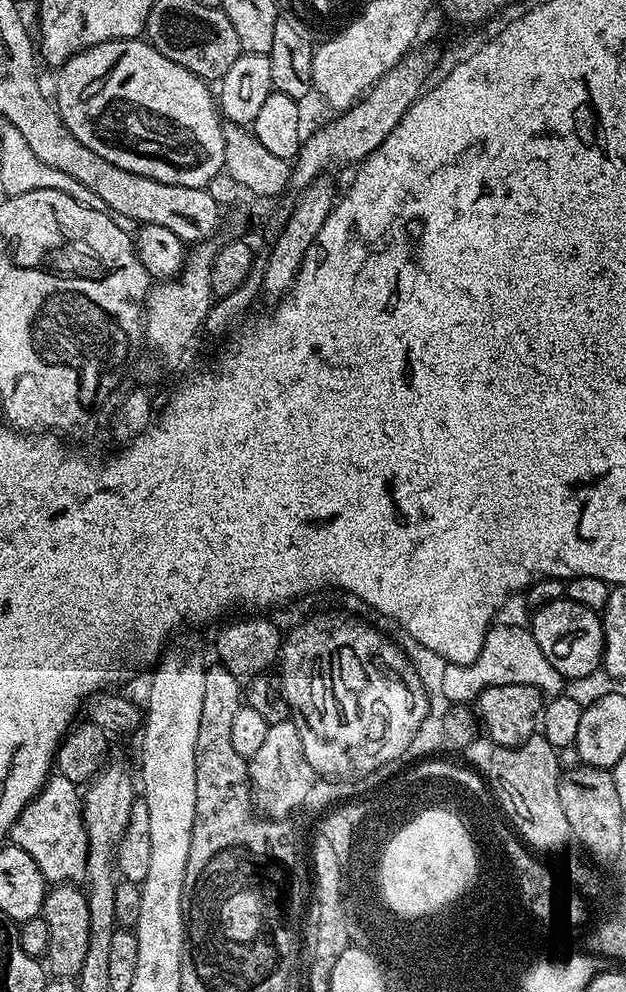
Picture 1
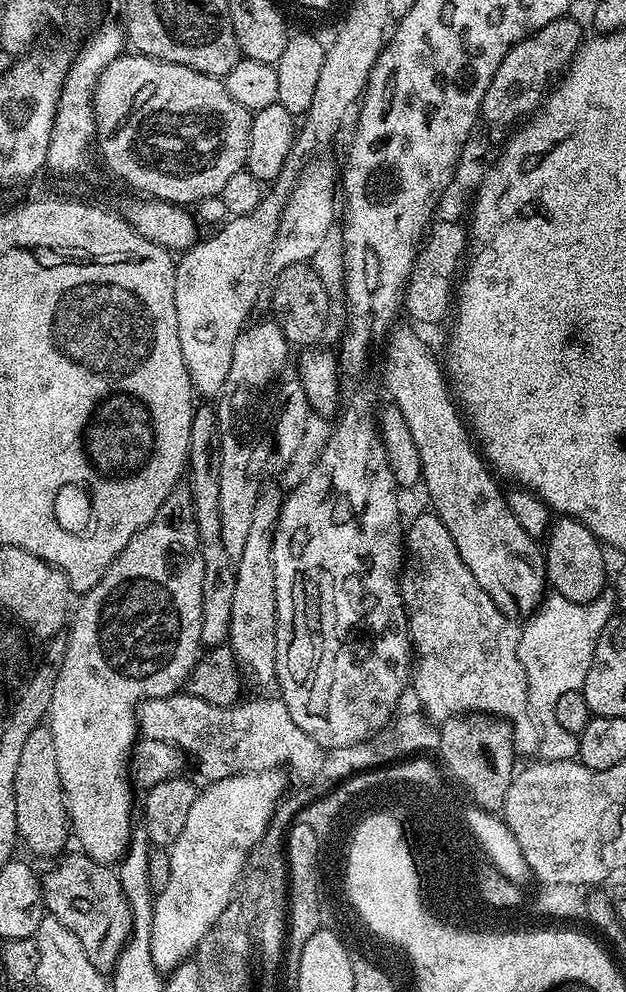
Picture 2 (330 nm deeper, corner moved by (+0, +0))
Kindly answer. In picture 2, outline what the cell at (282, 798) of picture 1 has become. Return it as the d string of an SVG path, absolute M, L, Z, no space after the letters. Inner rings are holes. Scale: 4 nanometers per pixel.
M280 768L265 772L238 773L236 776L213 780L204 786L208 788L201 787L197 791L194 806L190 806L190 814L186 817L186 826L182 826L178 842L170 845L170 882L166 882L166 890L158 893L152 906L154 918L150 930L150 958L161 974L171 972L183 960L189 959L199 948L212 923L222 914L222 910L226 910L237 891L252 847L266 834L268 823L276 813L276 805L286 795L283 774Z

